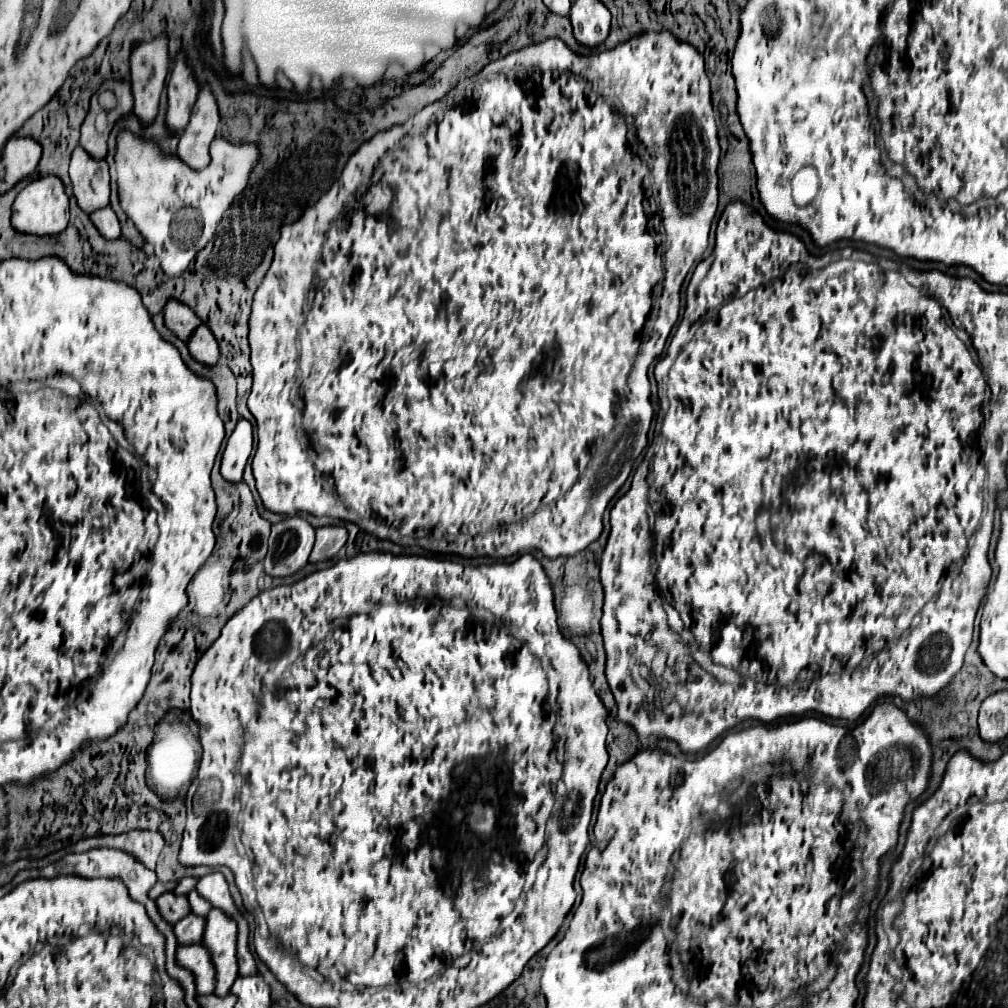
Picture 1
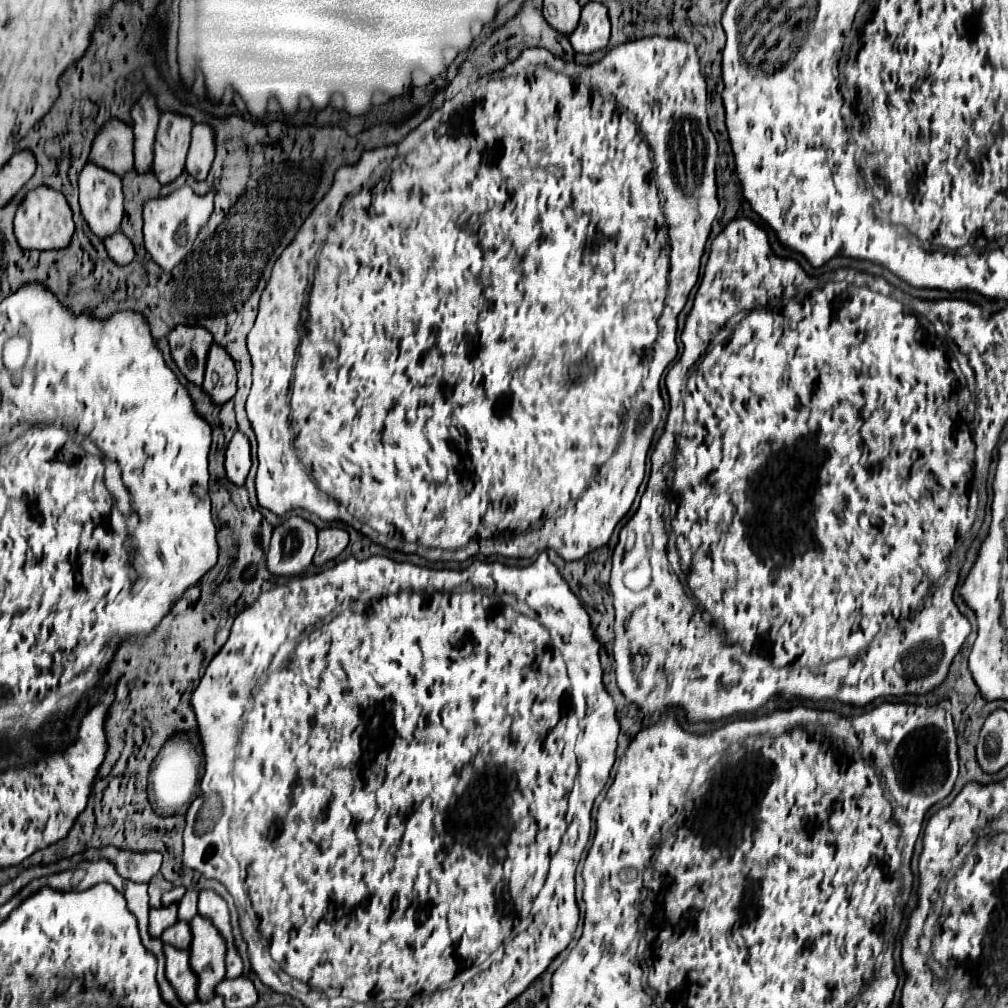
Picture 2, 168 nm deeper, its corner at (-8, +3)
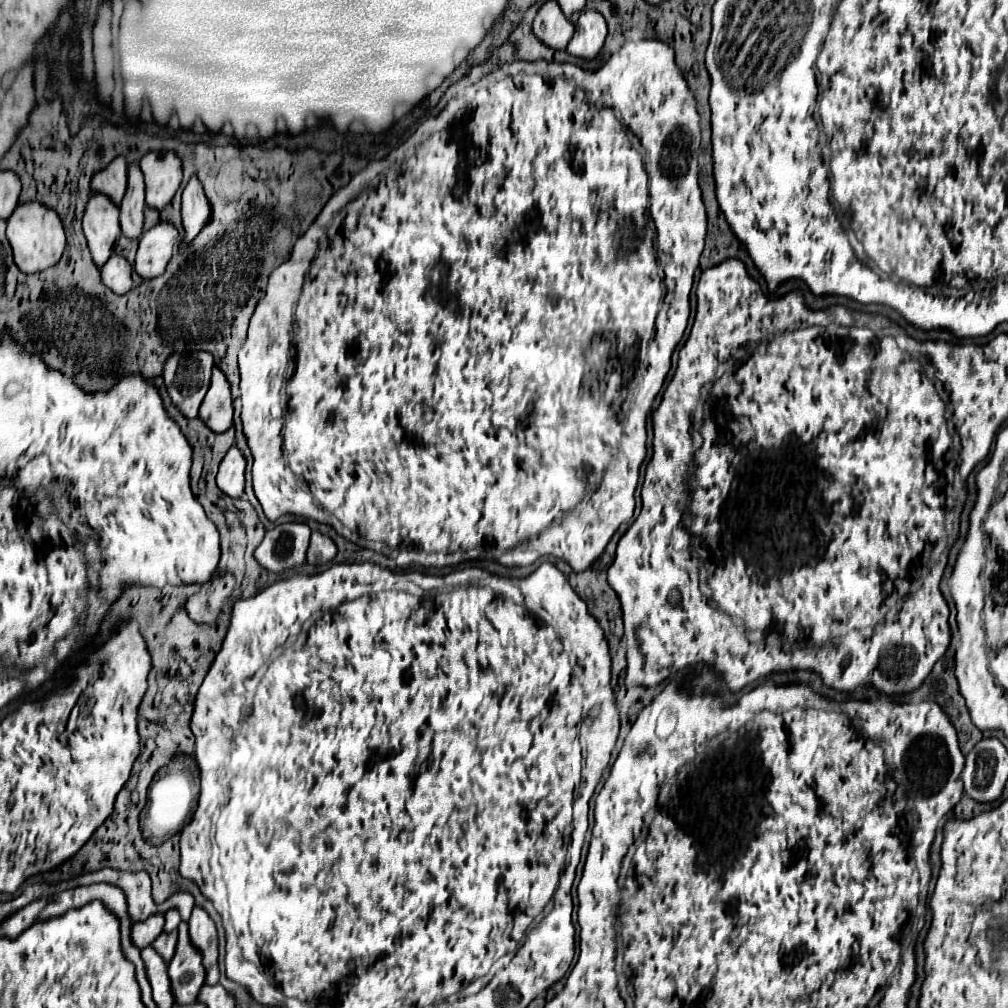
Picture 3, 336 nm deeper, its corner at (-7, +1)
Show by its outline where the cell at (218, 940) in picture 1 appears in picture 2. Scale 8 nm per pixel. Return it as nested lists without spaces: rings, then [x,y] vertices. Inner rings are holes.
[[[195,917],[189,921],[191,927],[191,969],[199,977],[197,999],[207,1001],[215,995],[215,985],[223,981],[223,961],[225,961],[225,941],[215,931],[209,919]]]

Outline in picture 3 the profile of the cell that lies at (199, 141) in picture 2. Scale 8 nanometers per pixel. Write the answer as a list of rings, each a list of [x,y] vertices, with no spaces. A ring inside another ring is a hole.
[[[194,173],[182,193],[182,223],[186,229],[184,241],[194,239],[198,231],[204,227],[204,223],[208,221],[208,217],[210,217],[210,205],[204,195],[202,183]]]

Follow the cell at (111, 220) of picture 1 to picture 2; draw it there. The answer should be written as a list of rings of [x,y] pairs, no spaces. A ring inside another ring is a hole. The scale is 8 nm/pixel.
[[[119,231],[113,237],[105,239],[105,249],[111,257],[111,261],[115,261],[117,265],[129,265],[135,257],[135,249],[131,245],[131,241]]]

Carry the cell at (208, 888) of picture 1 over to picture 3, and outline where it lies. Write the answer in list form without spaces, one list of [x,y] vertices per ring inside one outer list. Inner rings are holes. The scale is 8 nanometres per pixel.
[[[196,905],[188,925],[190,925],[192,943],[204,955],[204,965],[208,965],[208,963],[218,965],[218,931],[216,931],[216,925],[210,919],[210,915],[202,907]]]

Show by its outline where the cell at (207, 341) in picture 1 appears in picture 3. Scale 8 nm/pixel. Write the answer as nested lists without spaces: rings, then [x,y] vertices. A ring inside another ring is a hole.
[[[220,367],[212,369],[210,389],[200,405],[200,419],[212,431],[226,431],[232,427],[232,397],[230,397],[230,383]]]

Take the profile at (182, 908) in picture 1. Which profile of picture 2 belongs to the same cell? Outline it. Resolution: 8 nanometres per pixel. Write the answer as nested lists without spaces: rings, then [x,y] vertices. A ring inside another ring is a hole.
[[[175,903],[169,905],[169,907],[151,909],[151,913],[149,913],[149,933],[151,933],[151,937],[159,937],[173,923],[177,923],[177,905]]]

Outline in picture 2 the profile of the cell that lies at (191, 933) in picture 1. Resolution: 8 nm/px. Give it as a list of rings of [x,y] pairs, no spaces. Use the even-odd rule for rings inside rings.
[[[179,921],[175,925],[171,925],[169,929],[163,931],[161,935],[163,943],[173,945],[175,949],[189,949],[191,945],[191,933],[189,933],[189,925],[185,921]]]

